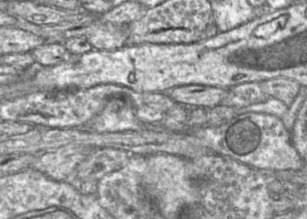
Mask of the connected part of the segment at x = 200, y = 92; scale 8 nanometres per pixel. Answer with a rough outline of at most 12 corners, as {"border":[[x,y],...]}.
{"border":[[184,85],[168,91],[186,107],[211,109],[228,88]]}

